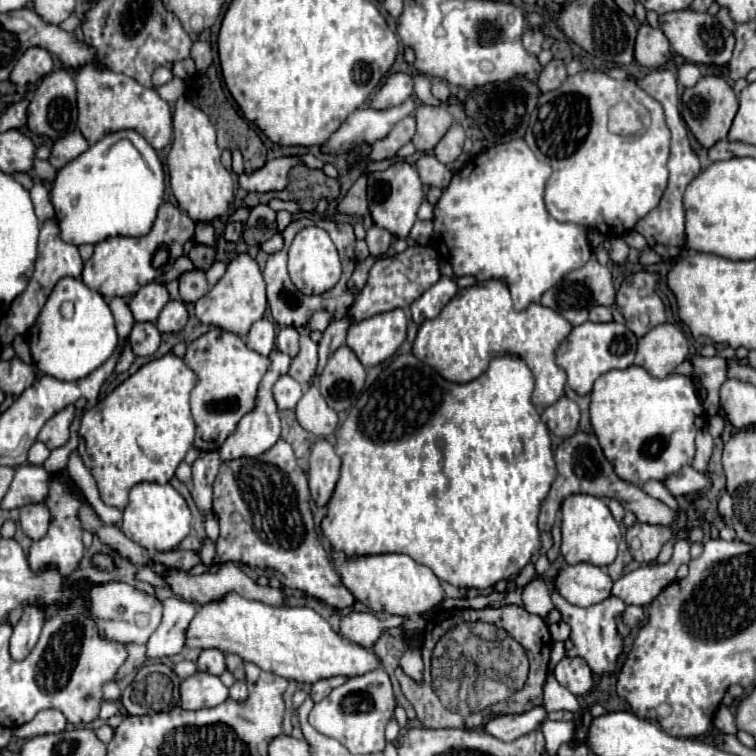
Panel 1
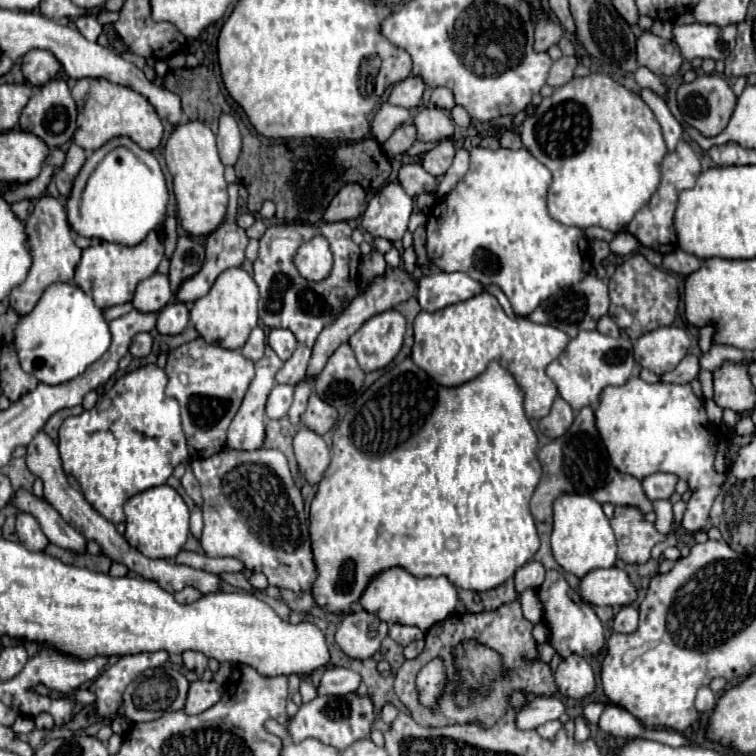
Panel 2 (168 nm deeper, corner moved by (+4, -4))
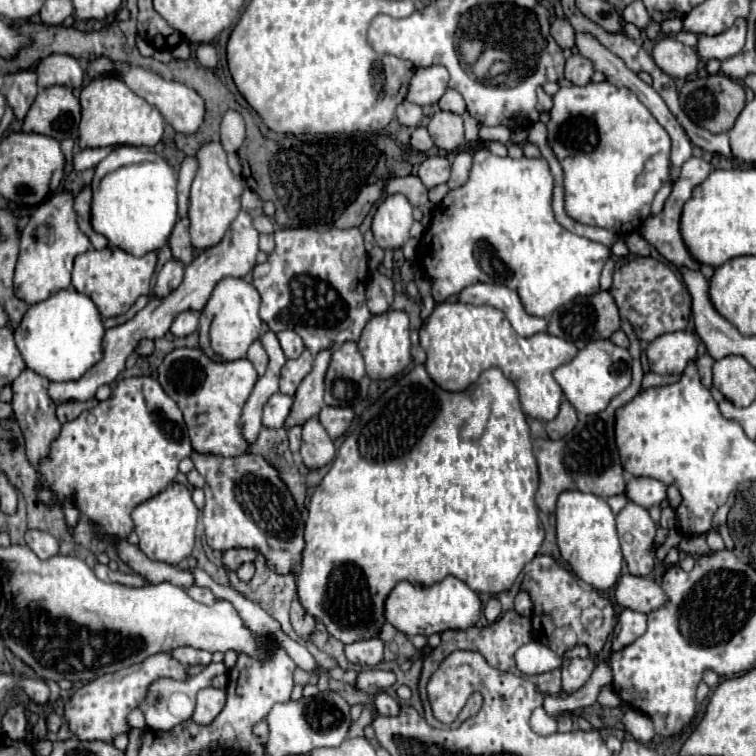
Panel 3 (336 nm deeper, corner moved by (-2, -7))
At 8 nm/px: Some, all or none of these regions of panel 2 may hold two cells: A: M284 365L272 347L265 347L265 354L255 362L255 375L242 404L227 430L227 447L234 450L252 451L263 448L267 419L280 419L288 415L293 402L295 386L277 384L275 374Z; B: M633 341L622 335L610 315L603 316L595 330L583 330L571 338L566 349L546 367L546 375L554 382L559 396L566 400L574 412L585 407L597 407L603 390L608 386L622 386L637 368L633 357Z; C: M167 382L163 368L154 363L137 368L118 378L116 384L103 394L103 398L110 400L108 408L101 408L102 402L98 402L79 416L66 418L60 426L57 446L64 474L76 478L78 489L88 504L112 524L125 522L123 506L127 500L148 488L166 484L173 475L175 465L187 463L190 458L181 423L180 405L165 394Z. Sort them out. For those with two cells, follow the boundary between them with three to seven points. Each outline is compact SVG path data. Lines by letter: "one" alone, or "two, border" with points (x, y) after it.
A: two, border (276, 384), (271, 388), (265, 401), (264, 411), (267, 418)
B: two, border (596, 329), (613, 337), (623, 335)
C: one

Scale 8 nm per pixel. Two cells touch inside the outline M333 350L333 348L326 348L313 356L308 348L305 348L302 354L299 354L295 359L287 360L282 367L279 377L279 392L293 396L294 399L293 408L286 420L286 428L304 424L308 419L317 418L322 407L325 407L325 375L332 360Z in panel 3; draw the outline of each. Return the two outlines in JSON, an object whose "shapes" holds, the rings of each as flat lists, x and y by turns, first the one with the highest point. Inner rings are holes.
{"shapes":[[[305,348,297,358,287,360,279,377,279,392,294,396,301,381,312,370,314,359,315,356]],[[326,348,315,355,312,370,301,381,293,396,293,408,286,420,286,428,317,418,322,407,325,407,325,375,332,360,333,350]]]}

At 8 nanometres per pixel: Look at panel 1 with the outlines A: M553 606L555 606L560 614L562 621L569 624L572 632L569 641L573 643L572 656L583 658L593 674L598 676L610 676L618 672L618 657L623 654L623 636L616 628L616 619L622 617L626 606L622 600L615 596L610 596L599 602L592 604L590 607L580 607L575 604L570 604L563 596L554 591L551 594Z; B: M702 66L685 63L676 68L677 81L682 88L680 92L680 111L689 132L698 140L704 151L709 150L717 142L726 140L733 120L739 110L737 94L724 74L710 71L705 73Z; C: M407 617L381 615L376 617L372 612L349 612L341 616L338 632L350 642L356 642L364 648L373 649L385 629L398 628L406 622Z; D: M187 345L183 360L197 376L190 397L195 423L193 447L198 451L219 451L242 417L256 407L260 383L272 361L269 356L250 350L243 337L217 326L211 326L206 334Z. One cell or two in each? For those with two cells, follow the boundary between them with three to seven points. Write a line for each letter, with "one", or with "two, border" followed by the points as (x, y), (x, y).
A: one
B: two, border (704, 72), (693, 85), (682, 88)
C: one
D: one

